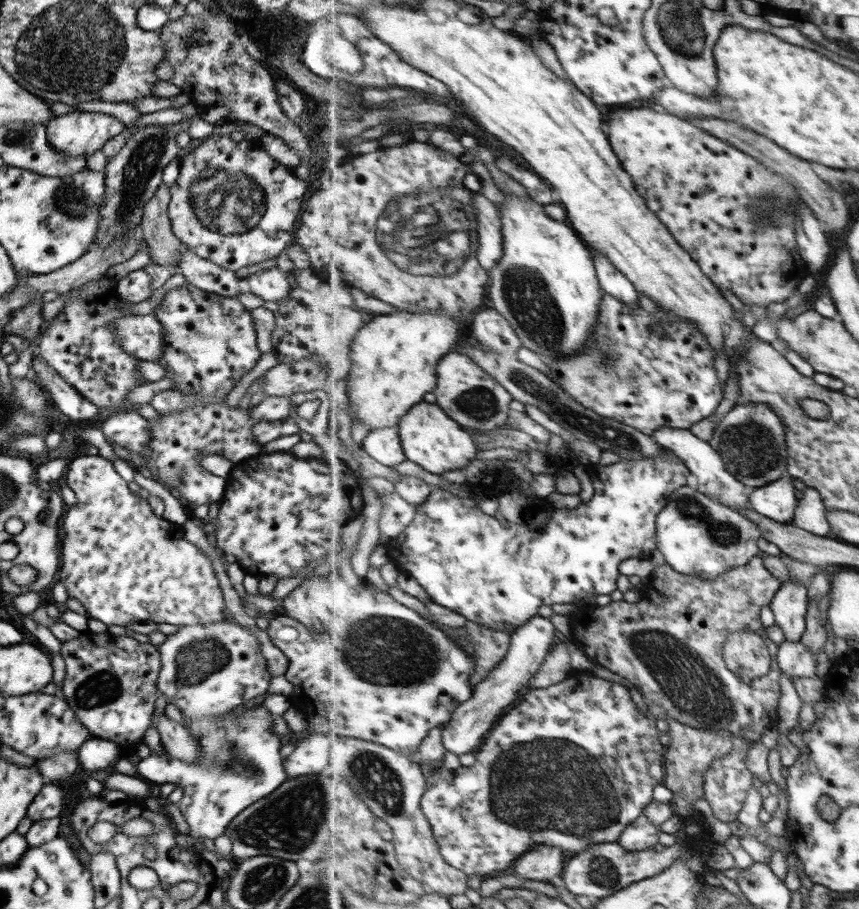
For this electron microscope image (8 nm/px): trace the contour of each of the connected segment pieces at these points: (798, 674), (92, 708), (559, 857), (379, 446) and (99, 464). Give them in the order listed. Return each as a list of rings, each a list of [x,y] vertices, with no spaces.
[[[786,640],[780,645],[777,662],[782,672],[791,678],[809,678],[817,674],[817,662],[815,655],[808,649],[808,646],[800,640],[791,642]]]
[[[82,631],[77,638],[60,643],[64,662],[61,694],[75,718],[93,737],[114,742],[122,749],[141,740],[150,725],[155,704],[158,650],[150,643],[139,643],[126,635]]]
[[[539,846],[517,859],[516,866],[513,868],[519,872],[519,874],[514,873],[523,879],[545,882],[557,876],[562,878],[565,866],[561,849],[553,846]]]
[[[397,426],[378,428],[358,436],[355,440],[381,464],[397,466],[408,459]]]
[[[87,454],[75,457],[66,467],[65,484],[73,491],[77,501],[75,505],[65,507],[65,511],[62,513],[60,519],[63,539],[60,540],[60,566],[58,567],[55,581],[61,581],[68,598],[78,600],[90,618],[96,619],[107,627],[110,625],[124,627],[126,624],[133,622],[153,622],[156,625],[165,623],[181,628],[190,625],[209,625],[210,623],[217,623],[224,620],[223,612],[221,611],[224,605],[224,598],[218,585],[218,578],[211,567],[209,559],[195,545],[183,539],[182,525],[174,525],[162,519],[162,517],[155,516],[145,499],[145,495],[131,494],[128,490],[127,483],[117,475],[112,461],[109,459],[103,458],[99,454]]]

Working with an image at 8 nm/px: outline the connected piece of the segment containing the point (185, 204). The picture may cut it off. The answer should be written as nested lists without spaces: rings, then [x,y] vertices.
[[[209,135],[202,140],[198,147],[193,151],[184,152],[178,159],[178,175],[174,183],[168,187],[170,199],[167,207],[168,219],[170,220],[172,233],[180,240],[182,247],[194,252],[200,259],[211,261],[213,264],[234,272],[241,266],[249,266],[263,262],[267,258],[276,257],[283,248],[287,248],[290,242],[295,239],[295,225],[298,215],[301,214],[303,200],[310,197],[312,179],[310,175],[303,172],[293,171],[290,168],[280,165],[273,160],[267,153],[264,153],[256,142],[241,140],[233,142],[227,135]]]

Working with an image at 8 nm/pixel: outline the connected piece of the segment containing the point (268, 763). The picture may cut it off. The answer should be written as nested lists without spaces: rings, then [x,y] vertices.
[[[260,704],[242,710],[235,719],[225,722],[223,727],[215,727],[215,723],[223,716],[203,716],[190,718],[184,724],[190,730],[194,741],[198,744],[198,758],[192,762],[180,760],[162,748],[141,758],[134,767],[138,777],[156,784],[174,784],[182,788],[183,793],[177,807],[185,824],[189,827],[187,835],[201,848],[204,840],[212,841],[223,834],[229,822],[246,806],[273,792],[286,778],[282,767],[279,747],[283,738],[269,733],[271,724],[270,712]]]

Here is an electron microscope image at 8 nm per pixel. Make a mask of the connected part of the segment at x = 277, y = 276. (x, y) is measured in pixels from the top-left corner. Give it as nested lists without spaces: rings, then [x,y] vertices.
[[[276,267],[269,269],[262,269],[256,271],[254,274],[246,277],[249,292],[255,294],[265,302],[277,302],[287,298],[289,291],[292,287],[289,284],[289,276]]]

